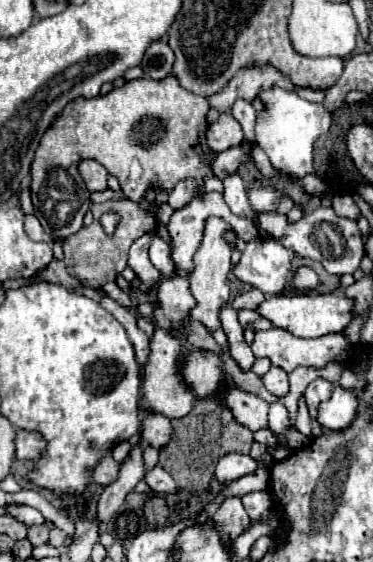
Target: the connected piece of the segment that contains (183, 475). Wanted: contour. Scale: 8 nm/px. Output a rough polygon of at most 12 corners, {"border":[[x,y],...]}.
{"border":[[196,398],[172,420],[158,464],[190,492],[206,492],[218,460],[248,454],[252,430],[222,404]]}

